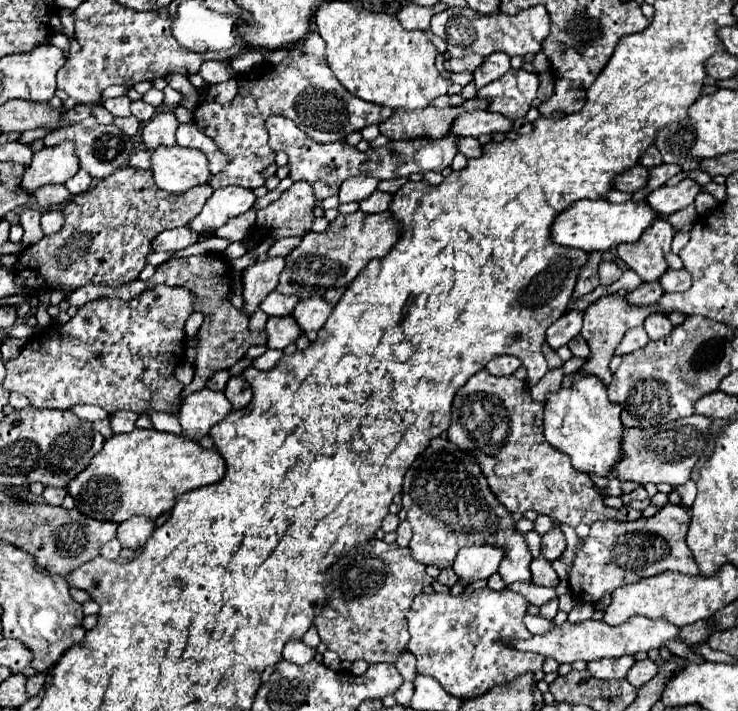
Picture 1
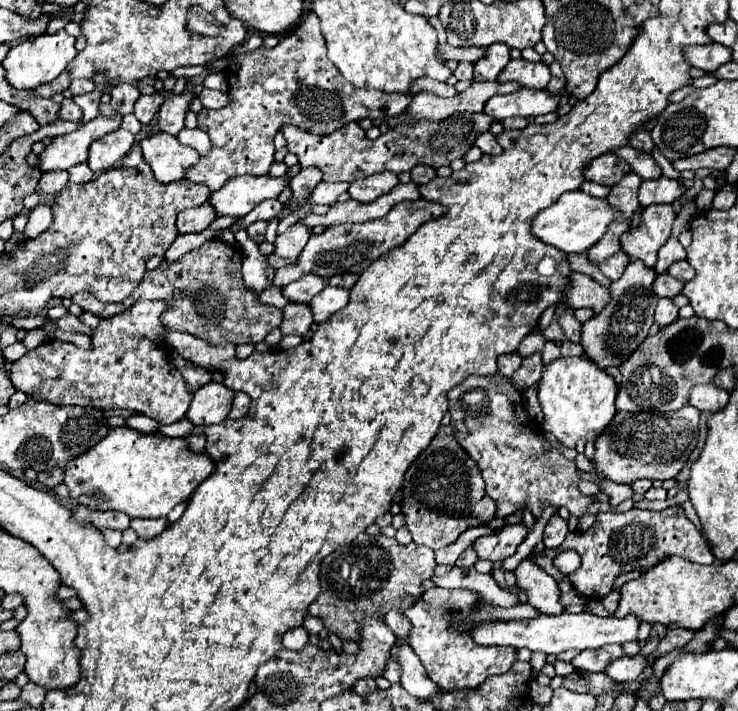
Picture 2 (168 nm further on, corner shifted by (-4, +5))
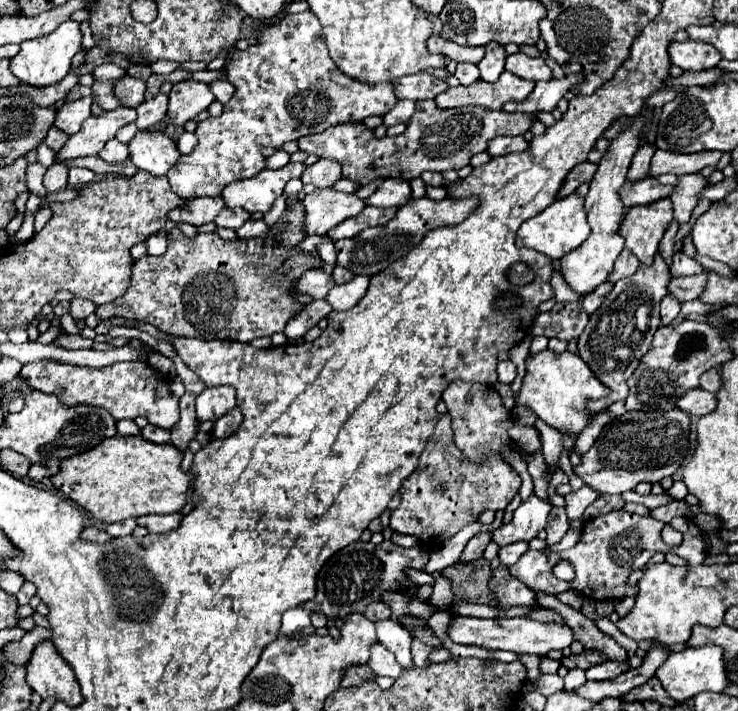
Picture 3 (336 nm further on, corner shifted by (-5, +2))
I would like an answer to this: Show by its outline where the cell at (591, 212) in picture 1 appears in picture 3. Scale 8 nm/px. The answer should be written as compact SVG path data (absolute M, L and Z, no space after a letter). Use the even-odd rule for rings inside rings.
M569 194L565 198L555 200L549 208L545 208L541 214L533 216L531 220L525 220L521 224L521 228L517 230L517 244L519 246L527 246L533 248L537 252L547 254L553 260L563 258L565 254L569 254L571 250L575 250L577 246L583 244L583 240L589 236L589 224L587 224L587 214L585 214L585 206L583 206L585 198L581 198L579 194Z

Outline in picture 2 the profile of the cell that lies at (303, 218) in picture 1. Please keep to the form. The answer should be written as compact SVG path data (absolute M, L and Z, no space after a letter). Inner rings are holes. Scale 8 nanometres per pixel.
M304 167L296 177L292 177L290 187L294 191L294 201L300 201L302 197L306 197L318 183L322 181L322 171L318 171L318 167Z

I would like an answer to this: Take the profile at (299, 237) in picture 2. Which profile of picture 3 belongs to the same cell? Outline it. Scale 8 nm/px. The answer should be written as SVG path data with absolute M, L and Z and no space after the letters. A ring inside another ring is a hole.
M325 188L307 194L303 198L303 206L305 206L305 222L303 222L305 236L315 234L323 236L345 218L357 216L365 208L365 202L359 200L355 194L343 194Z

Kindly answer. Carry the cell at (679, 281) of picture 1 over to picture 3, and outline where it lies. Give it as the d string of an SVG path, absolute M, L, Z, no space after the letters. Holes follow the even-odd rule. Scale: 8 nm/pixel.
M677 252L673 256L673 264L671 264L671 276L693 276L693 274L701 274L703 272L703 266L689 258L687 254L683 252Z

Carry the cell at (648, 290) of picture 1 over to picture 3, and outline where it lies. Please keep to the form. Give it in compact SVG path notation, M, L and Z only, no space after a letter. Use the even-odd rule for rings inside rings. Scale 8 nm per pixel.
M705 272L699 276L683 276L683 278L671 278L671 282L667 284L667 292L671 296L675 296L679 302L687 302L687 300L695 300L699 298L699 294L703 292L705 286Z

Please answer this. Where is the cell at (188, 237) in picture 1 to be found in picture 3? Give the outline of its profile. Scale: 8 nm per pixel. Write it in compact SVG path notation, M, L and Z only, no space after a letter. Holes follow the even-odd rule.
M221 196L193 198L193 200L187 200L185 206L181 206L179 210L173 210L171 220L201 226L207 222L213 222L221 210L223 210L223 198Z

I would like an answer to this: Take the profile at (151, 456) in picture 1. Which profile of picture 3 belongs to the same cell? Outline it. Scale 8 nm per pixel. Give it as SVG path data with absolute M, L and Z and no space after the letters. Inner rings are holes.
M143 436L107 438L93 450L65 458L59 474L51 480L57 490L91 512L103 522L119 522L145 514L175 514L187 500L187 490L193 486L189 472L181 470L183 452L173 444L153 444Z

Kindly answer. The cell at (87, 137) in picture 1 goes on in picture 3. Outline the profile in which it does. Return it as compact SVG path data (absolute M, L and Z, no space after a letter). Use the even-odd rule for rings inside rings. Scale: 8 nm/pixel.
M113 138L103 146L103 150L99 152L99 158L105 162L123 162L129 158L129 148L127 148L127 144Z

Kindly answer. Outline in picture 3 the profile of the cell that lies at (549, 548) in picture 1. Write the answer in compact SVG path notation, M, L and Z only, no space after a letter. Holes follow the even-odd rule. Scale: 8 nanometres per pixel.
M553 508L553 510L551 510L545 530L547 530L547 544L549 544L549 546L561 542L561 538L563 538L565 532L569 530L569 520L567 520L567 516L565 516L565 508Z

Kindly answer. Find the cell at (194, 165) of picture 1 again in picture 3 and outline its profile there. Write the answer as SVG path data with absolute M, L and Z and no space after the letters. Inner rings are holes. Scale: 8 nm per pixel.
M139 132L129 142L129 152L131 162L153 176L165 176L181 156L177 144L163 132Z

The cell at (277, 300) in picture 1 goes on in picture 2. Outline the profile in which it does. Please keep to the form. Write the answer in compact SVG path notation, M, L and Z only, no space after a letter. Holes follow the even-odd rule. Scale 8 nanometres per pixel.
M304 275L302 279L290 283L284 287L284 295L292 303L310 303L310 299L320 293L326 287L324 279L318 279L318 275Z

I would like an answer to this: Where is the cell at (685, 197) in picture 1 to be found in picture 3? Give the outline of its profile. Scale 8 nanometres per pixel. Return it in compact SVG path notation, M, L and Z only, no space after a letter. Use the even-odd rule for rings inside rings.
M645 178L639 182L625 182L619 196L623 198L625 208L645 206L663 198L669 198L675 192L675 186L663 186L655 178Z

